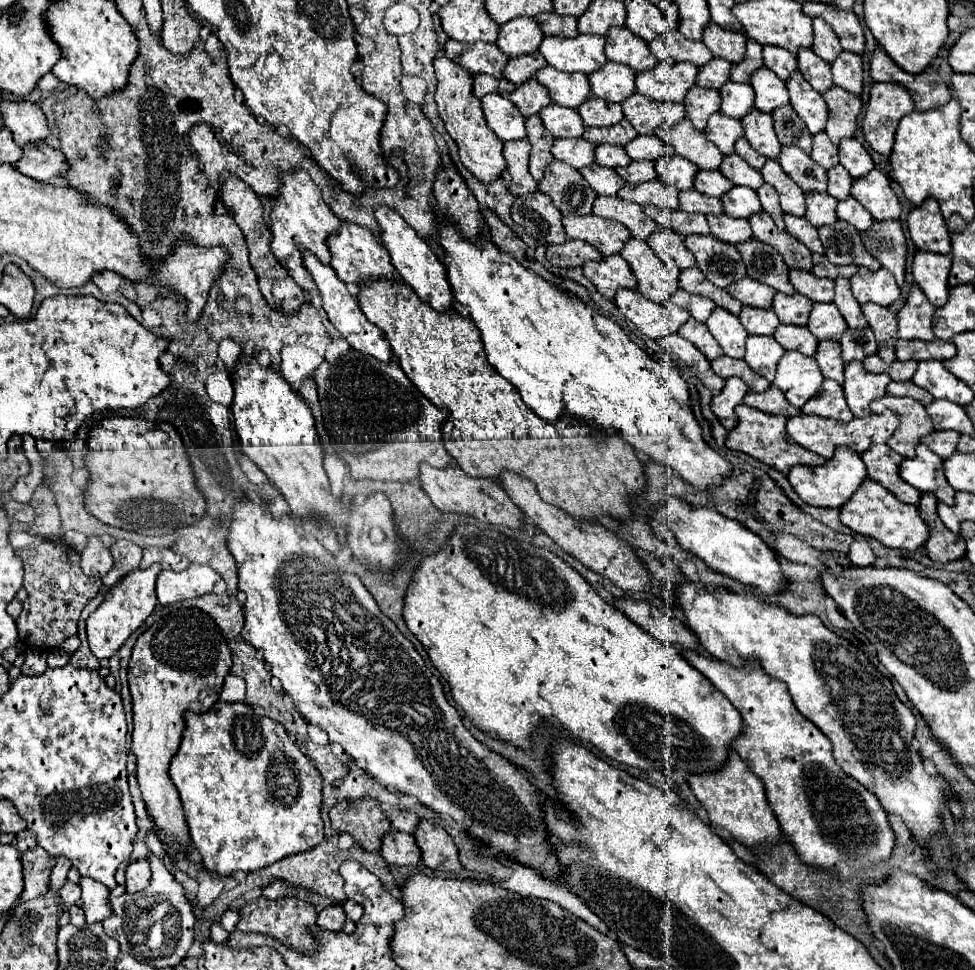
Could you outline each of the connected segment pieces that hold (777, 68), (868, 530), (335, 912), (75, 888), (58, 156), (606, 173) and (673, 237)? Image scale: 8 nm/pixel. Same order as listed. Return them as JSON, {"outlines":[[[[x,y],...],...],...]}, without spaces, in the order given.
{"outlines":[[[[763,46],[763,58],[765,58],[765,66],[773,70],[783,82],[787,80],[787,76],[791,76],[791,72],[797,70],[797,58],[783,48]]],[[[865,480],[859,490],[851,496],[851,500],[841,508],[841,522],[849,526],[853,532],[859,532],[867,538],[879,540],[887,548],[913,552],[927,542],[927,524],[917,512],[917,506],[899,502],[889,490],[873,480]]],[[[331,904],[331,906],[327,906],[327,908],[323,908],[321,912],[319,912],[319,926],[323,928],[323,930],[329,930],[329,932],[341,932],[343,930],[343,924],[345,924],[345,910],[343,910],[343,906],[339,906],[339,904]]],[[[67,880],[67,884],[61,888],[59,894],[61,894],[61,900],[65,904],[75,904],[81,898],[81,888],[79,888],[79,884],[73,884]]],[[[29,144],[29,146],[23,146],[23,152],[25,156],[15,166],[19,172],[23,172],[25,176],[37,182],[49,182],[55,178],[63,178],[65,170],[71,168],[63,152],[47,144],[41,144],[41,146]]],[[[591,164],[587,168],[579,170],[583,178],[589,182],[589,186],[599,194],[599,196],[615,196],[619,188],[625,186],[625,180],[613,170],[613,168],[603,168],[599,164]]],[[[657,228],[649,238],[647,238],[649,248],[659,256],[669,256],[675,260],[675,264],[685,270],[685,268],[693,268],[695,266],[695,258],[693,254],[687,250],[683,238],[679,234],[675,234],[673,230],[667,228]]]]}

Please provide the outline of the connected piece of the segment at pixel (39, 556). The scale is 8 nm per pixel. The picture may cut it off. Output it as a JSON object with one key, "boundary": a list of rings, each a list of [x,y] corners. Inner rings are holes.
{"boundary":[[[43,540],[35,542],[29,548],[23,548],[17,552],[19,558],[25,564],[25,576],[23,576],[23,588],[27,590],[27,600],[23,602],[23,612],[17,620],[17,632],[21,642],[27,648],[33,650],[55,650],[59,644],[63,644],[69,636],[77,634],[77,622],[81,616],[81,610],[87,606],[87,602],[97,596],[101,588],[99,578],[85,576],[79,566],[79,552],[67,546],[63,540]]]}

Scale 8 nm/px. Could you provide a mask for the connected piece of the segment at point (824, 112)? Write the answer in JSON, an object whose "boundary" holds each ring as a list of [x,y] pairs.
{"boundary":[[[795,72],[787,80],[787,90],[789,90],[789,96],[791,96],[793,110],[803,118],[809,132],[813,136],[823,132],[827,116],[829,116],[829,110],[827,110],[823,96],[807,84],[807,80],[801,76],[801,72]]]}

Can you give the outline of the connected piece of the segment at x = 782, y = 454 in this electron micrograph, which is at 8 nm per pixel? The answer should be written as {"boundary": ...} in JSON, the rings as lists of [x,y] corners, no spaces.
{"boundary":[[[739,404],[735,408],[737,416],[739,416],[739,424],[737,428],[733,428],[729,434],[727,434],[727,440],[725,440],[725,446],[731,448],[731,450],[739,450],[739,452],[745,452],[753,458],[757,458],[759,462],[787,474],[793,466],[799,466],[799,464],[805,464],[805,466],[823,466],[827,460],[819,454],[813,454],[809,452],[807,448],[799,446],[793,438],[787,436],[785,432],[785,424],[787,424],[787,418],[783,416],[771,416],[771,414],[765,414],[765,412],[759,412],[755,408],[749,408],[745,404]]]}

